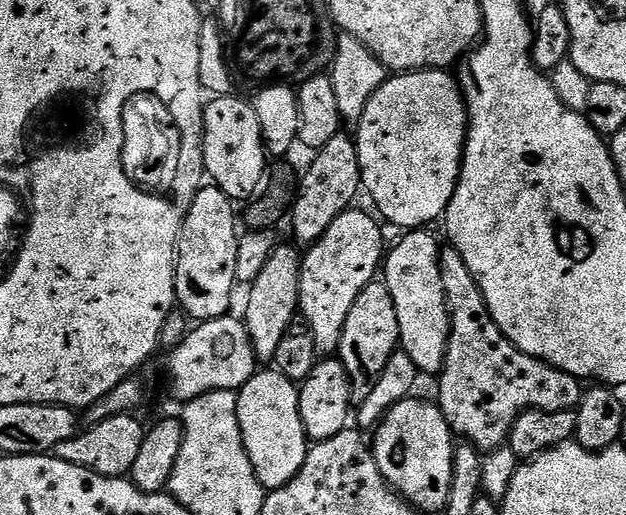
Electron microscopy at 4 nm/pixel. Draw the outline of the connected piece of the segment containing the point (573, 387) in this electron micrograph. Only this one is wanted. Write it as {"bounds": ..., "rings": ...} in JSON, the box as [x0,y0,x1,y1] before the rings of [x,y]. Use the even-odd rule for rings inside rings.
{"bounds":[438,248,582,451],"rings":[[[441,248],[440,274],[452,330],[444,368],[438,377],[438,404],[453,434],[481,451],[491,451],[511,438],[514,423],[527,409],[575,410],[582,396],[581,382],[566,371],[526,355],[512,343],[494,323],[478,283],[456,249]]]}

